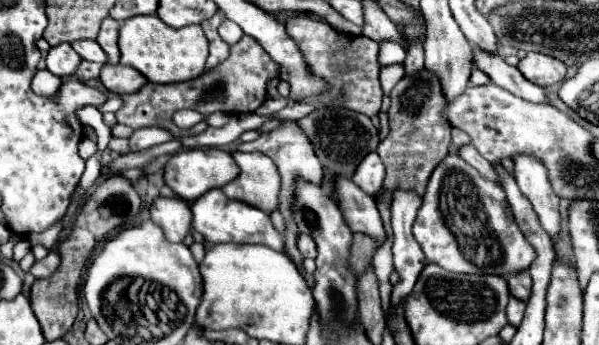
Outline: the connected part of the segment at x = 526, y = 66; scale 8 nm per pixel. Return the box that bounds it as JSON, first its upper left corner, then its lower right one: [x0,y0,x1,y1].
[518,52,566,86]

